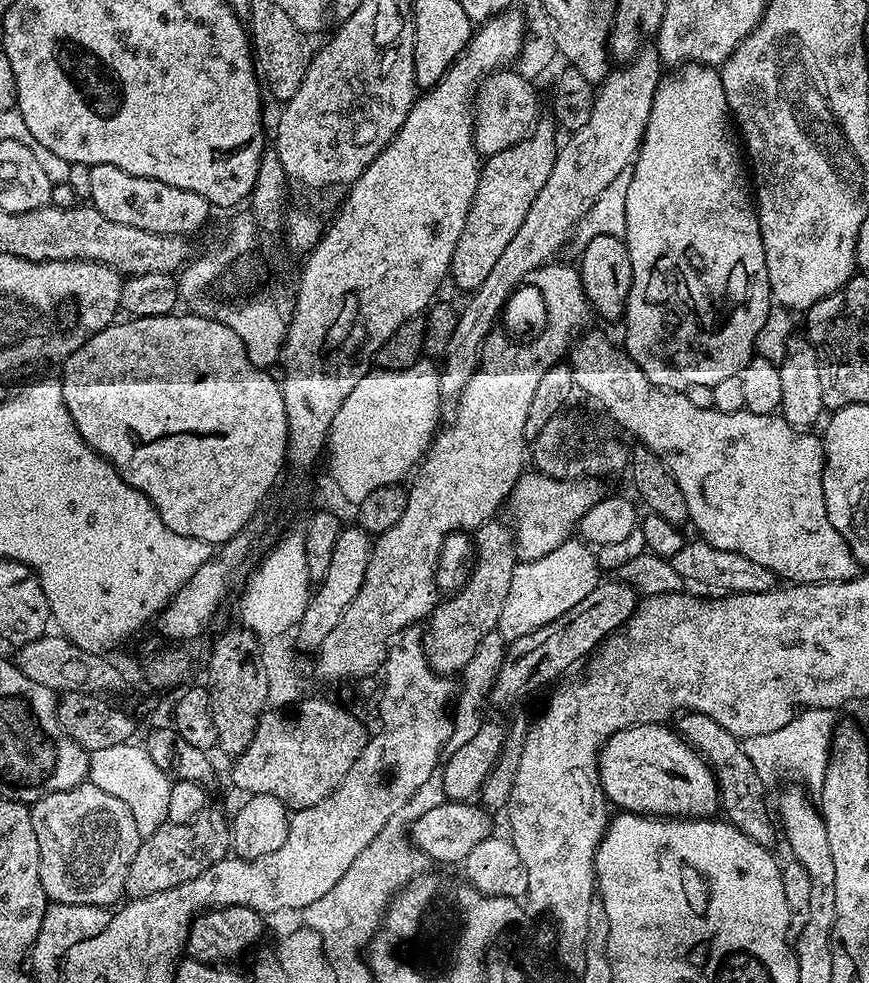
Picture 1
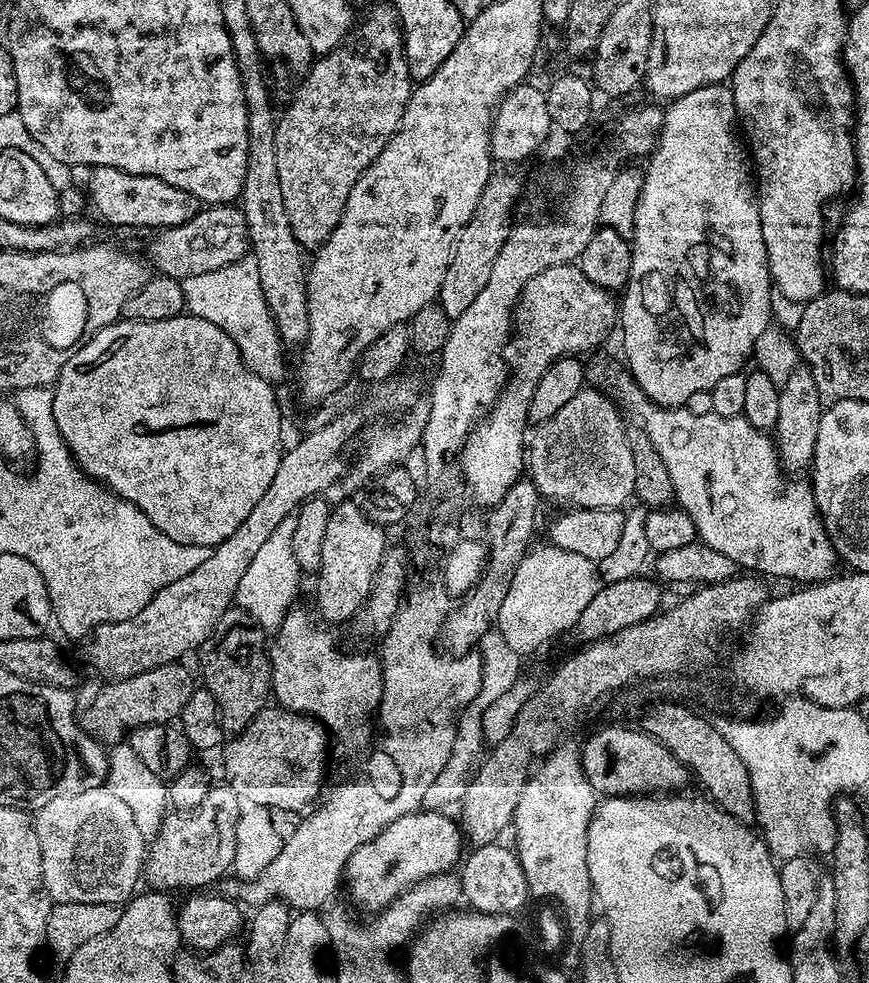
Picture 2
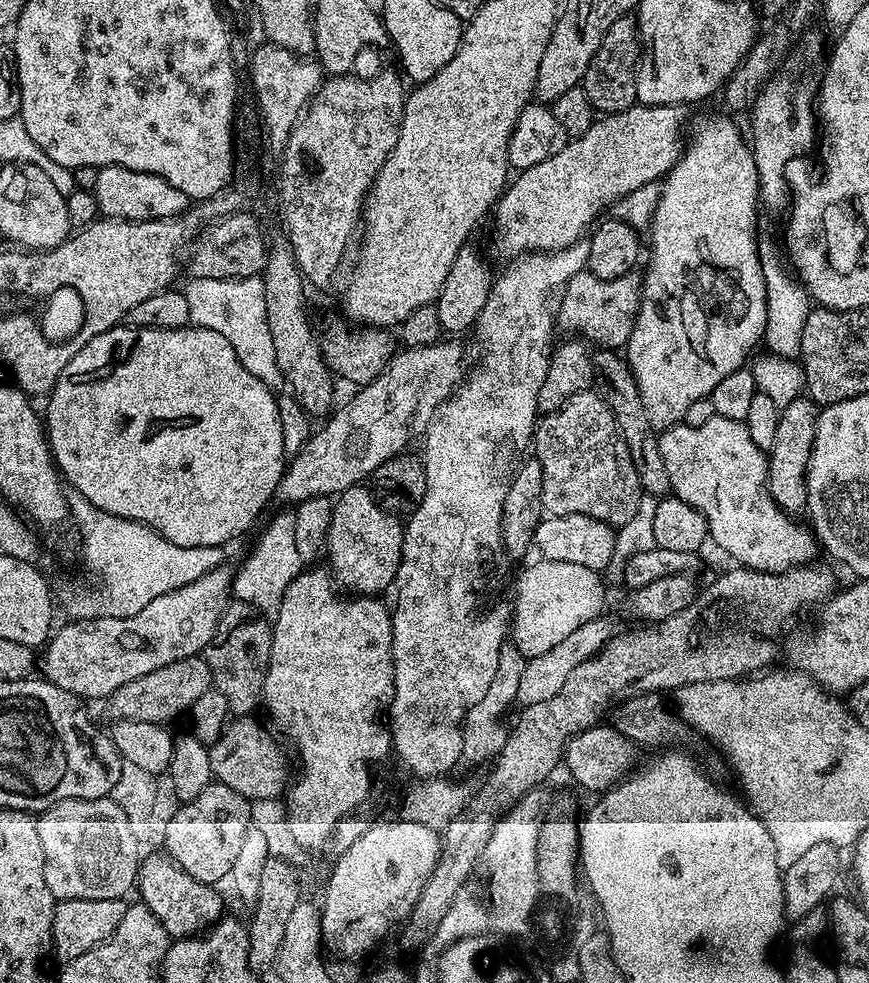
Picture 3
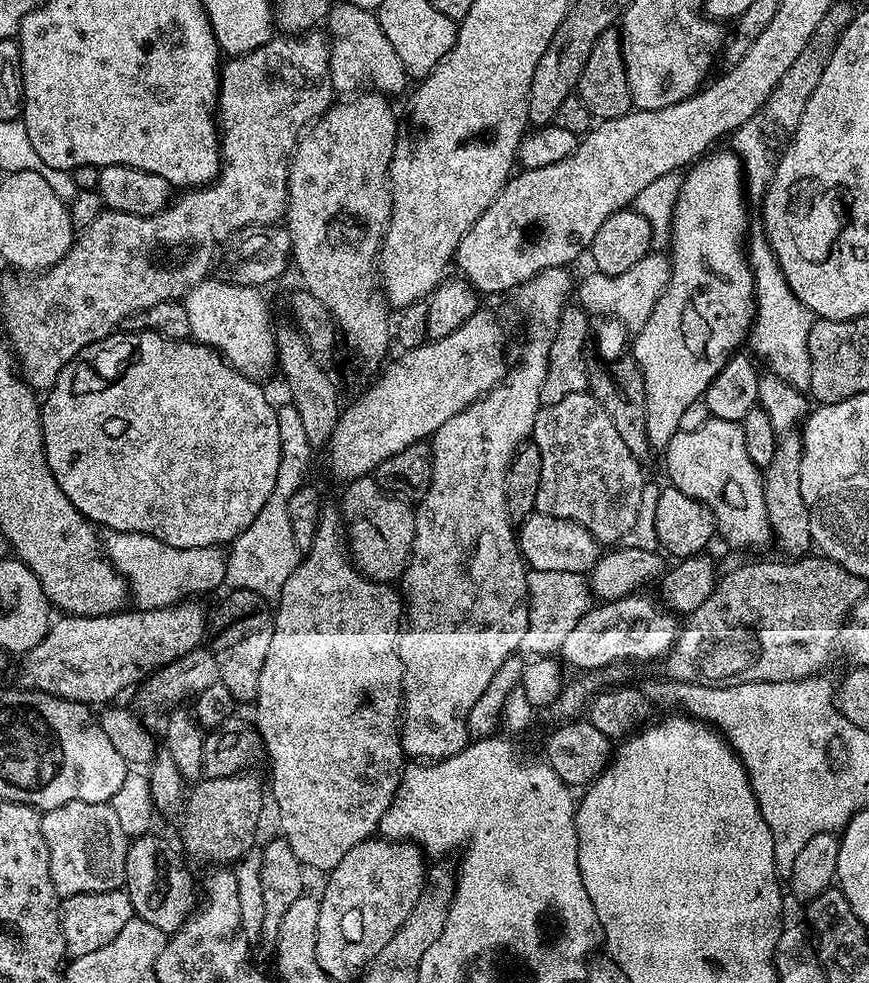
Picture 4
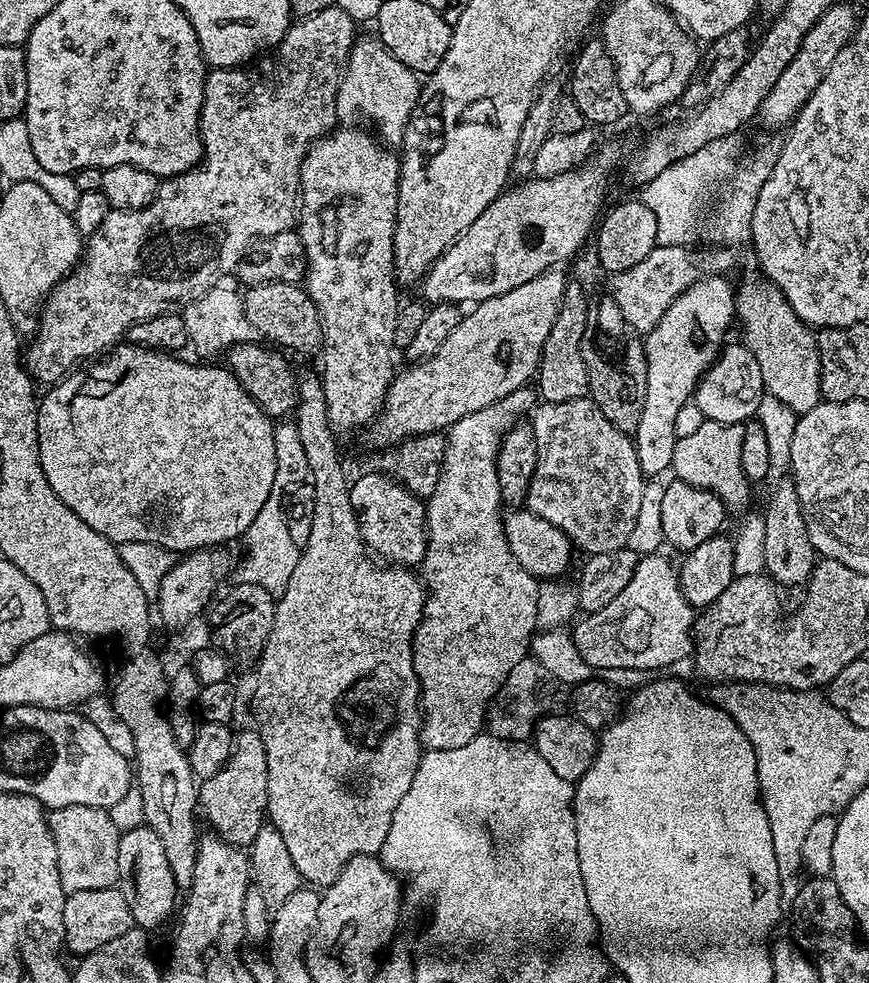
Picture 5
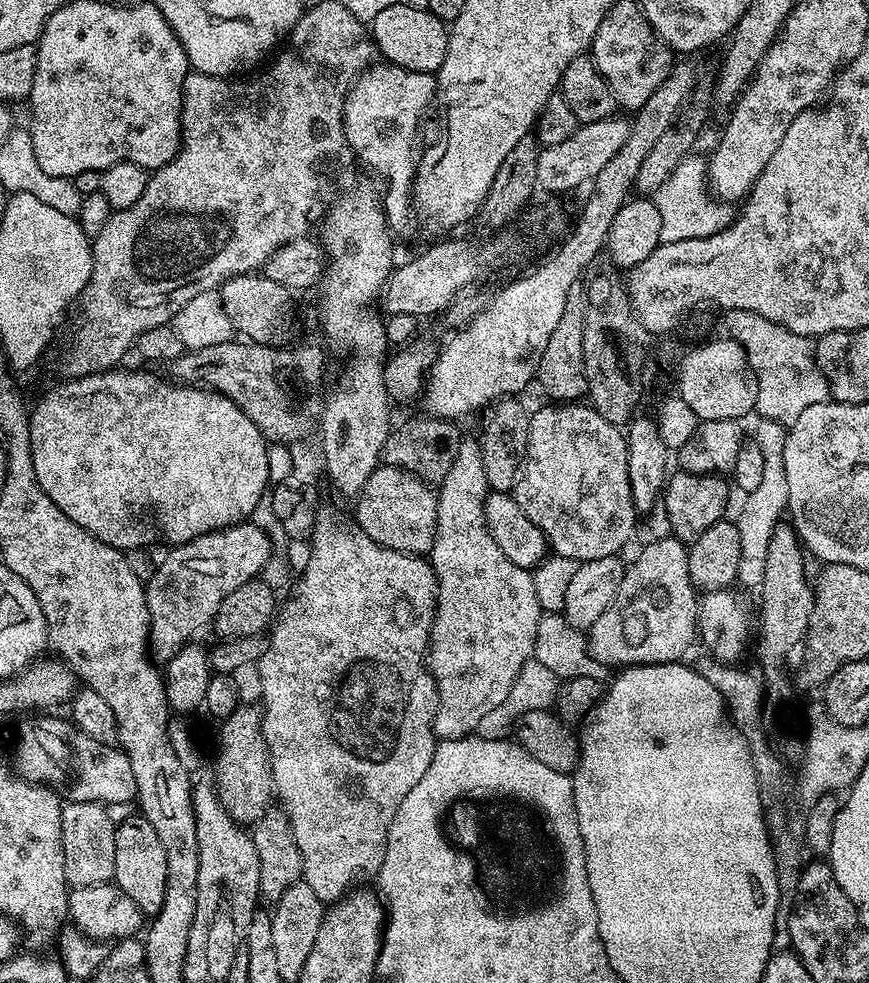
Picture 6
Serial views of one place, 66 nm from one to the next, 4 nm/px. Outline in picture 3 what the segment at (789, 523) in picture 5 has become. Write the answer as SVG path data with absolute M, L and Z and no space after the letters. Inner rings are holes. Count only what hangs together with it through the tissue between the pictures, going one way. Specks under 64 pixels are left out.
M801 398L780 410L778 431L768 457L768 494L776 507L789 513L800 514L808 507L808 463L814 450L817 405L811 399Z

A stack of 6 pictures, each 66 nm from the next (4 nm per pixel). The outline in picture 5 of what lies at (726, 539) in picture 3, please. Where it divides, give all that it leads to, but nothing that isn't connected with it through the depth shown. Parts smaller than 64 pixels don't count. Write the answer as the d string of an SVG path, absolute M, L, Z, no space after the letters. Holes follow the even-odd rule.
M705 420L694 434L679 437L674 446L671 471L675 479L714 493L726 506L740 508L748 500L750 482L742 470L742 430L744 424L723 424Z

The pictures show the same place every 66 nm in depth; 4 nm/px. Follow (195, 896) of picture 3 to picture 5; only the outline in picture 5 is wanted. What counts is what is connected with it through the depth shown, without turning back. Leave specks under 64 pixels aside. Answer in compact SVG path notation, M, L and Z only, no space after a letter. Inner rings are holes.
M141 826L120 833L118 874L120 875L118 887L126 898L126 906L130 906L133 921L139 927L153 930L152 928L158 927L172 911L173 913L177 911L178 889L174 882L174 874L162 850L162 838L158 838L158 834L154 834L152 828Z

